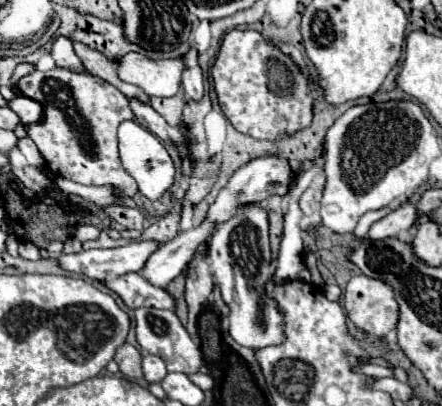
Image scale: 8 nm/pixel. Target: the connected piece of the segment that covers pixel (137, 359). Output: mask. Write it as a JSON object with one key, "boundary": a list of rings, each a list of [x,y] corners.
{"boundary":[[[123,343],[121,347],[117,347],[113,361],[119,365],[119,371],[127,379],[141,379],[143,377],[143,373],[141,373],[141,355],[133,345]]]}

